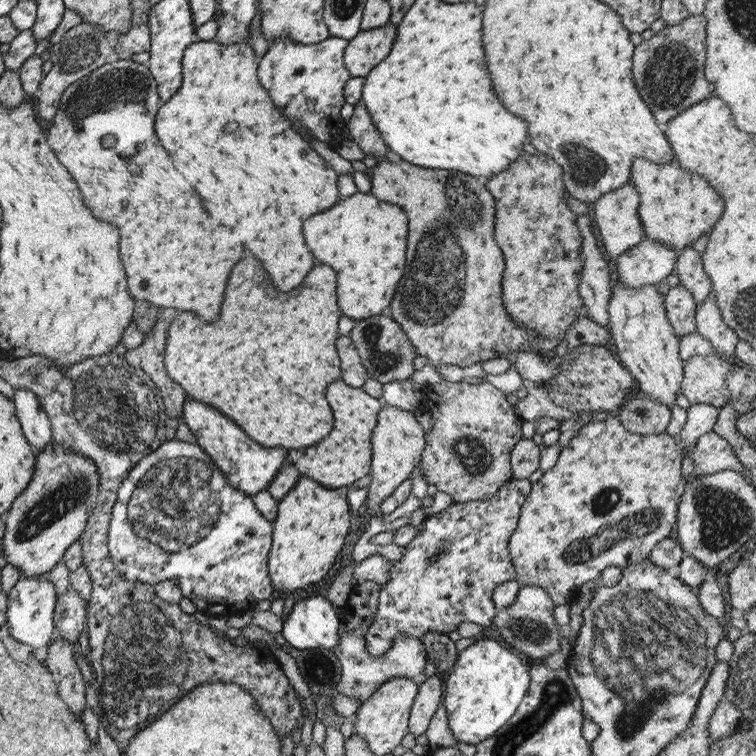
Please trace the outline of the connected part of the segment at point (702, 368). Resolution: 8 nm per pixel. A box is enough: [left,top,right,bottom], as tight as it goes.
[680,354,738,409]

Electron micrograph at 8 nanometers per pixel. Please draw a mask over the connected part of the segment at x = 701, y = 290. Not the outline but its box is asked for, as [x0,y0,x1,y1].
[674,244,711,306]

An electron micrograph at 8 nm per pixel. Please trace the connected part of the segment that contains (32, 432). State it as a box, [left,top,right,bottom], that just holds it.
[11,389,51,454]

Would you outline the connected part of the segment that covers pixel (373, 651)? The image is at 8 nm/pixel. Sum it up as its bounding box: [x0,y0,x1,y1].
[365,478,530,656]

